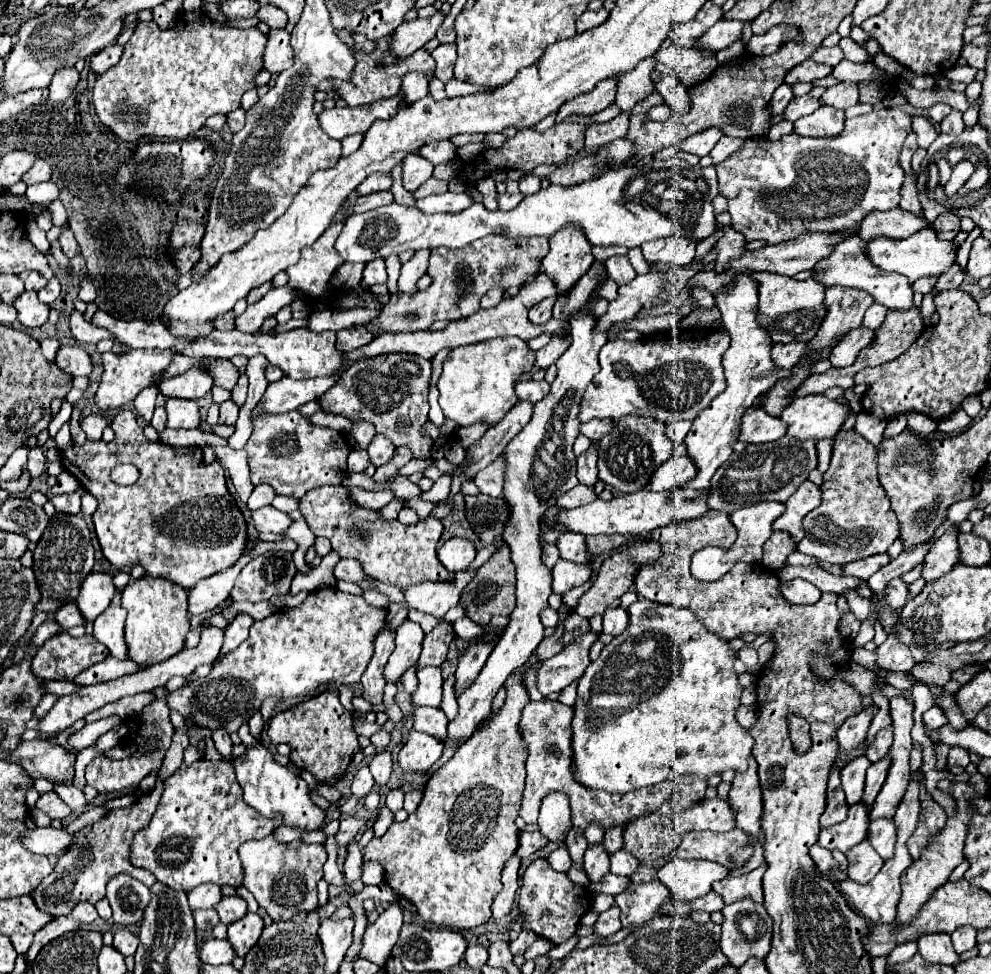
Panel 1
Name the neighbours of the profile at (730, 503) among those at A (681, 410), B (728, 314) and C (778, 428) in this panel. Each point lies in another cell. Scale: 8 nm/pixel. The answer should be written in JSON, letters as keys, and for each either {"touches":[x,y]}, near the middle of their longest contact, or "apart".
{"A":"apart","B":{"touches":[717,469]},"C":{"touches":[767,441]}}

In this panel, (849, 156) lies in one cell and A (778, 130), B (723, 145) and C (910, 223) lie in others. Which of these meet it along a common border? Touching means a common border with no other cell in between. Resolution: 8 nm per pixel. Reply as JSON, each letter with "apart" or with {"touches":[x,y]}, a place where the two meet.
{"A":{"touches":[778,138]},"B":{"touches":[731,153]},"C":{"touches":[875,210]}}

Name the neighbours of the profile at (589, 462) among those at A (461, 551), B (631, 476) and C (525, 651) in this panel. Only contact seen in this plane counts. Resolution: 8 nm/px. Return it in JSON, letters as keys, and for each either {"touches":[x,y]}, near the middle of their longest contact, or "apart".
{"A":"apart","B":{"touches":[596,462]},"C":{"touches":[575,470]}}

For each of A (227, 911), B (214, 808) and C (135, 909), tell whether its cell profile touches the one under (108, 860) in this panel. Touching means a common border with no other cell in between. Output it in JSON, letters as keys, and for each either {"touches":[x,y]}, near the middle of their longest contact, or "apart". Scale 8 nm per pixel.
{"A":"apart","B":{"touches":[141,829]},"C":{"touches":[126,873]}}

